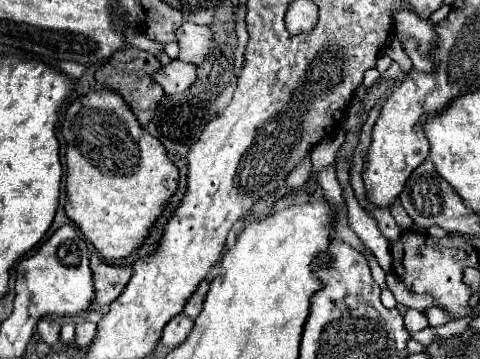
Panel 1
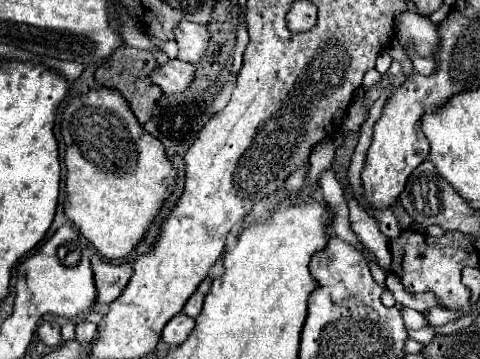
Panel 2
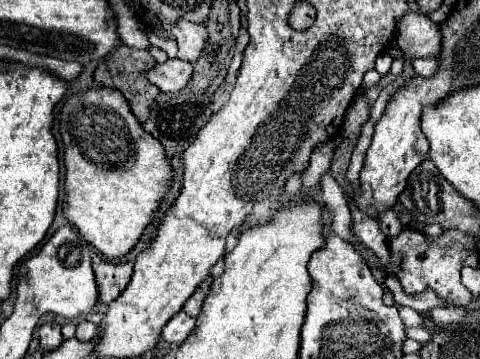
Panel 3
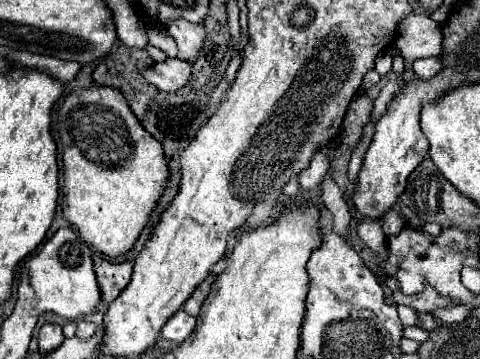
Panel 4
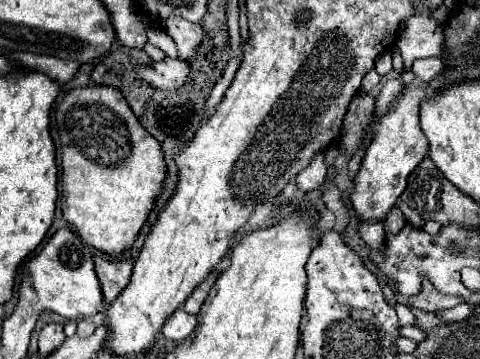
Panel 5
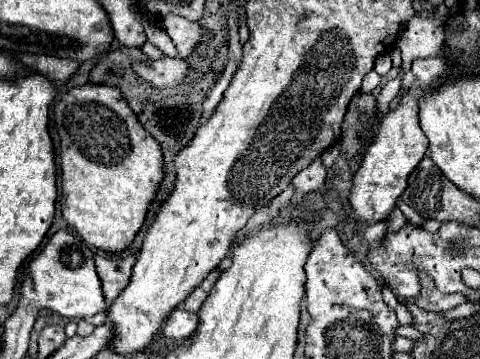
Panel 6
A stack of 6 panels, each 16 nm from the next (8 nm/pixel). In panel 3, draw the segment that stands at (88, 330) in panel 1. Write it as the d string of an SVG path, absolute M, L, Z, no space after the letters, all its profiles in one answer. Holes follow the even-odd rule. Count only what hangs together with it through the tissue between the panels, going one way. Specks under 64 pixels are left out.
M82 320L82 322L78 324L78 328L76 328L76 336L78 336L80 340L90 340L94 334L96 334L96 324L92 324L92 322Z

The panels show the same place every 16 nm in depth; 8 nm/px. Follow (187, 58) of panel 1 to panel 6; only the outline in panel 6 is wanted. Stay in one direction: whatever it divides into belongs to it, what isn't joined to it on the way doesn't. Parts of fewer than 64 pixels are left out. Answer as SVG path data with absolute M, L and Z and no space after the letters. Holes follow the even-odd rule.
M176 14L164 16L164 32L172 38L174 46L178 48L178 56L186 58L192 54L198 38L200 38L200 26L196 22L190 22L186 18L180 18Z

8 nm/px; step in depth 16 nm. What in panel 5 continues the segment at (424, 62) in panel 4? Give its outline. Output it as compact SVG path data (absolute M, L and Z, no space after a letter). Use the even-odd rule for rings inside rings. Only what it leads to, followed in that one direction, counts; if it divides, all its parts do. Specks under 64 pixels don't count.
M424 58L424 60L414 60L412 64L412 72L416 74L416 78L420 80L420 84L430 84L432 80L436 80L436 76L446 72L446 64L444 58Z

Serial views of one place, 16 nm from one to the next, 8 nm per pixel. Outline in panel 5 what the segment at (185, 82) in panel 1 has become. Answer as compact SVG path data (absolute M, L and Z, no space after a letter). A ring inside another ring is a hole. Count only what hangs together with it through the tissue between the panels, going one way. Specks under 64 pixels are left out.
M164 58L160 62L152 62L152 64L144 64L140 68L136 68L136 72L140 72L140 76L150 82L154 88L160 90L168 90L168 88L178 88L184 84L190 66L186 60L180 58Z

